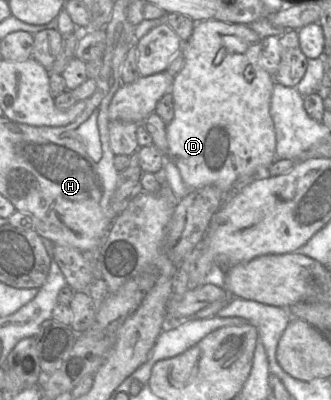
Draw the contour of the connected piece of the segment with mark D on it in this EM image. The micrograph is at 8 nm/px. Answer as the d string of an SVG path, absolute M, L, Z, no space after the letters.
M203 20L197 22L191 36L183 43L181 52L184 63L181 70L172 80L170 92L173 97L174 116L167 124L166 136L168 142L168 158L171 159L180 171L181 177L189 189L196 189L205 185L214 185L220 188L224 194L243 176L266 175L267 168L276 159L276 137L274 123L270 114L270 99L274 76L270 75L259 64L262 39L247 24L228 23L219 20Z

